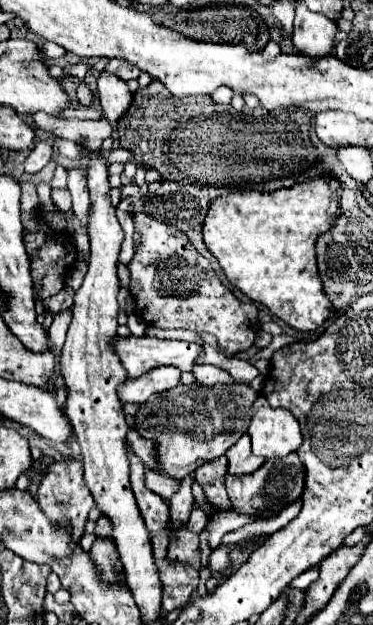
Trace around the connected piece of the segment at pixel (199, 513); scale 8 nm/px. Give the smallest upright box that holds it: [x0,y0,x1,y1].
[188,503,208,533]

